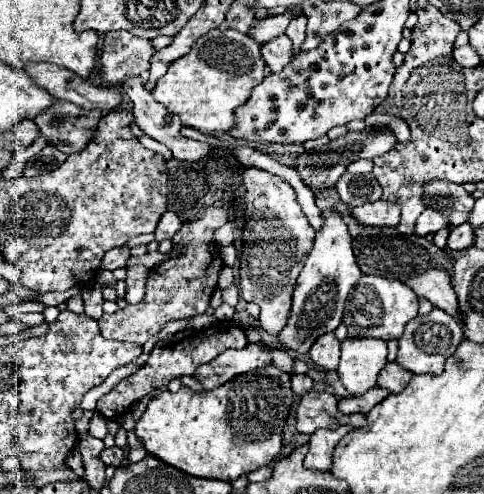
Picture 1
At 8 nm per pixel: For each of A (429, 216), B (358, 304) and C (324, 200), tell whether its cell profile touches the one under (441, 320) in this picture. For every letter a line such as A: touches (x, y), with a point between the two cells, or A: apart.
A: apart
B: touches (405, 326)
C: touches (447, 313)

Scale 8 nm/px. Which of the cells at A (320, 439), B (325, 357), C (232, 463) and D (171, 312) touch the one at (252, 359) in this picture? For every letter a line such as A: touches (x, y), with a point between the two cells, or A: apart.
A: apart
B: apart
C: touches (238, 375)
D: apart

